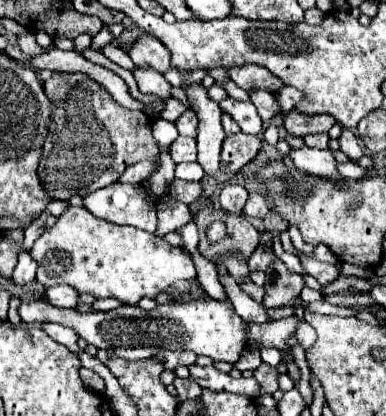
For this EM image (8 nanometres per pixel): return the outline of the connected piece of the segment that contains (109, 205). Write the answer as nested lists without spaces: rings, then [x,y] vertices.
[[[112,183],[110,187],[84,195],[82,201],[98,219],[116,225],[132,225],[150,233],[156,231],[156,205],[148,199],[142,185]]]

